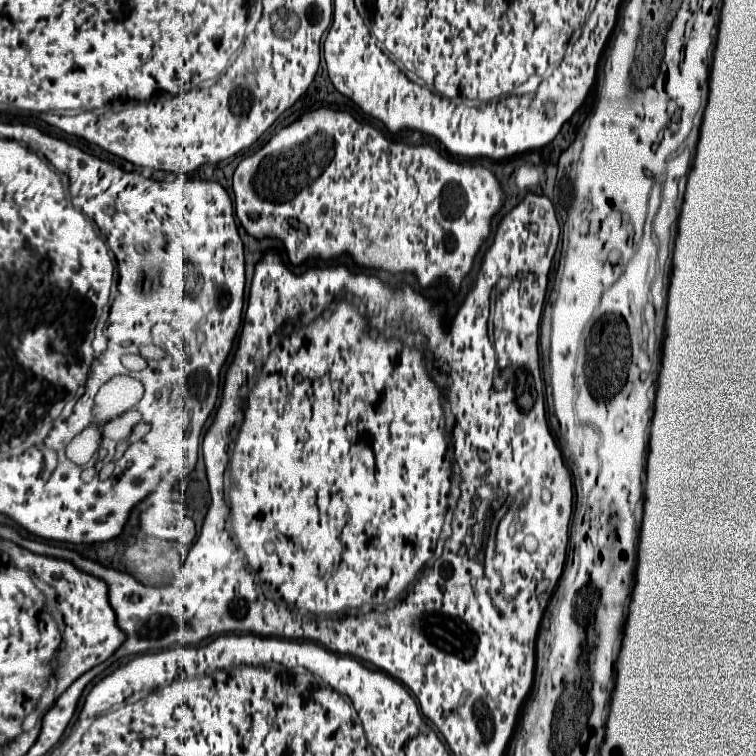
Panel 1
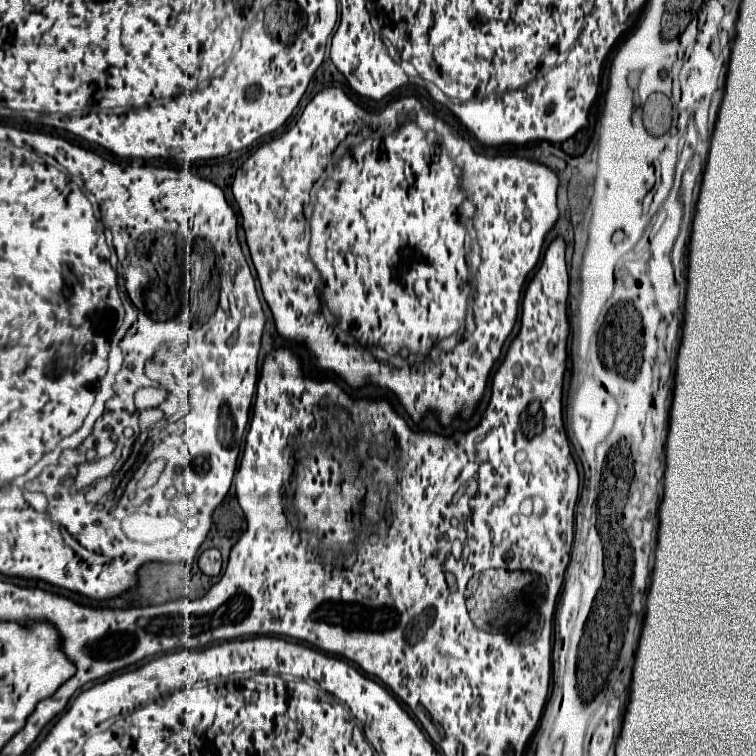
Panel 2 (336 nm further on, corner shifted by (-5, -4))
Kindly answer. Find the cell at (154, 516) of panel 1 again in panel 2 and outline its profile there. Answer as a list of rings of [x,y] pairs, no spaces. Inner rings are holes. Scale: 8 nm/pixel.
[[[209,548],[209,550],[201,552],[197,564],[199,564],[203,574],[217,576],[221,572],[221,554],[219,554],[219,550],[217,548]]]

